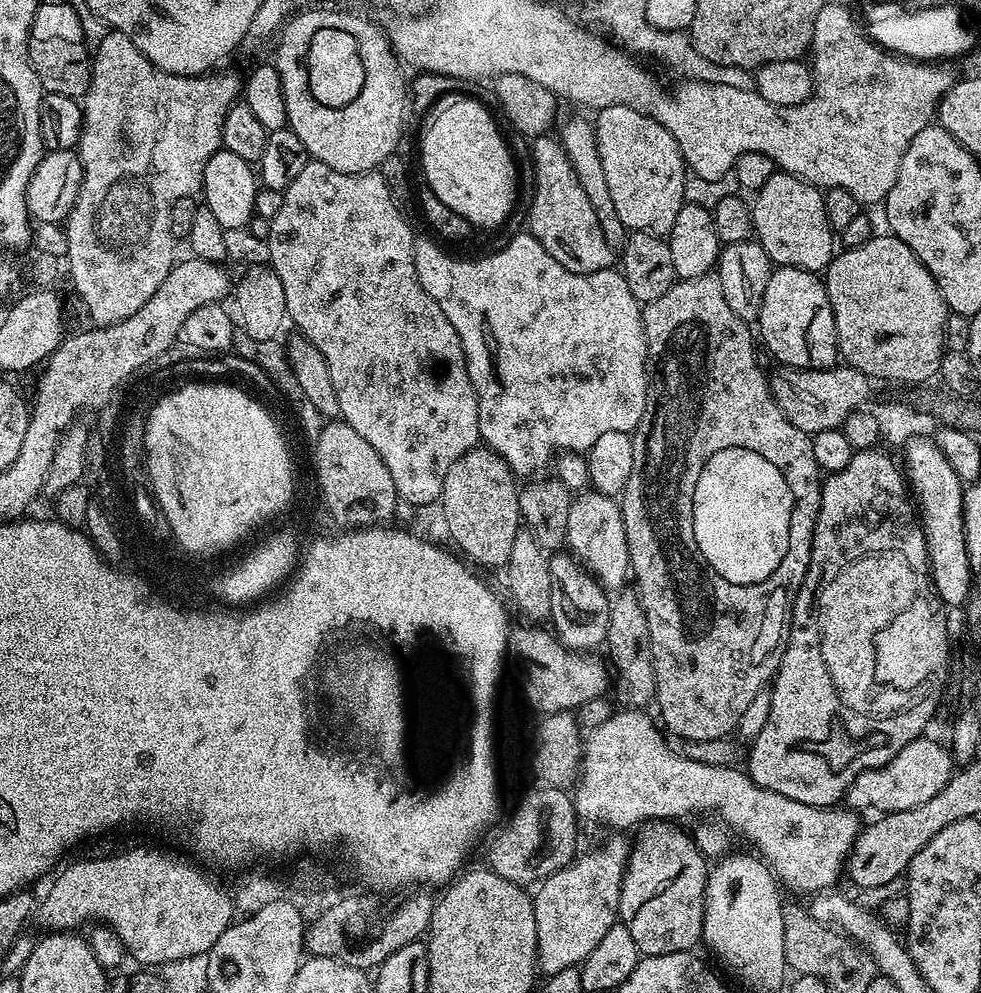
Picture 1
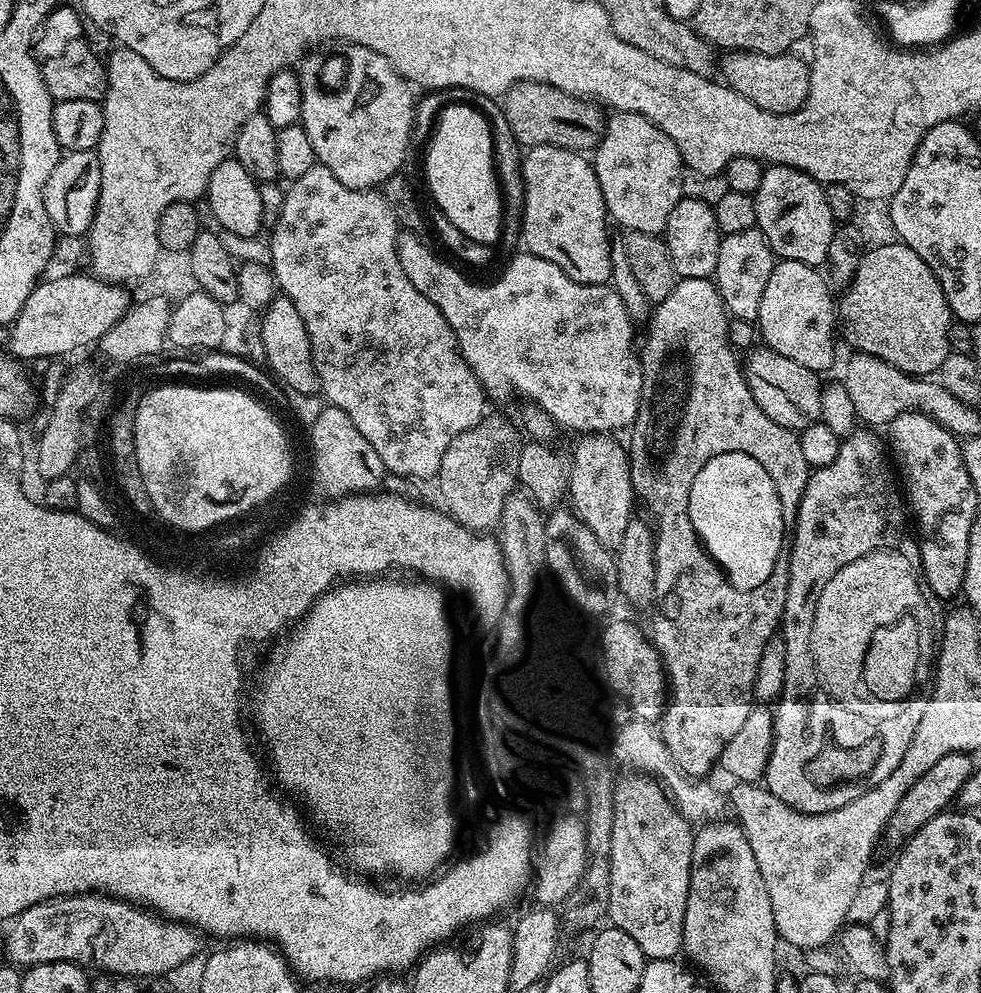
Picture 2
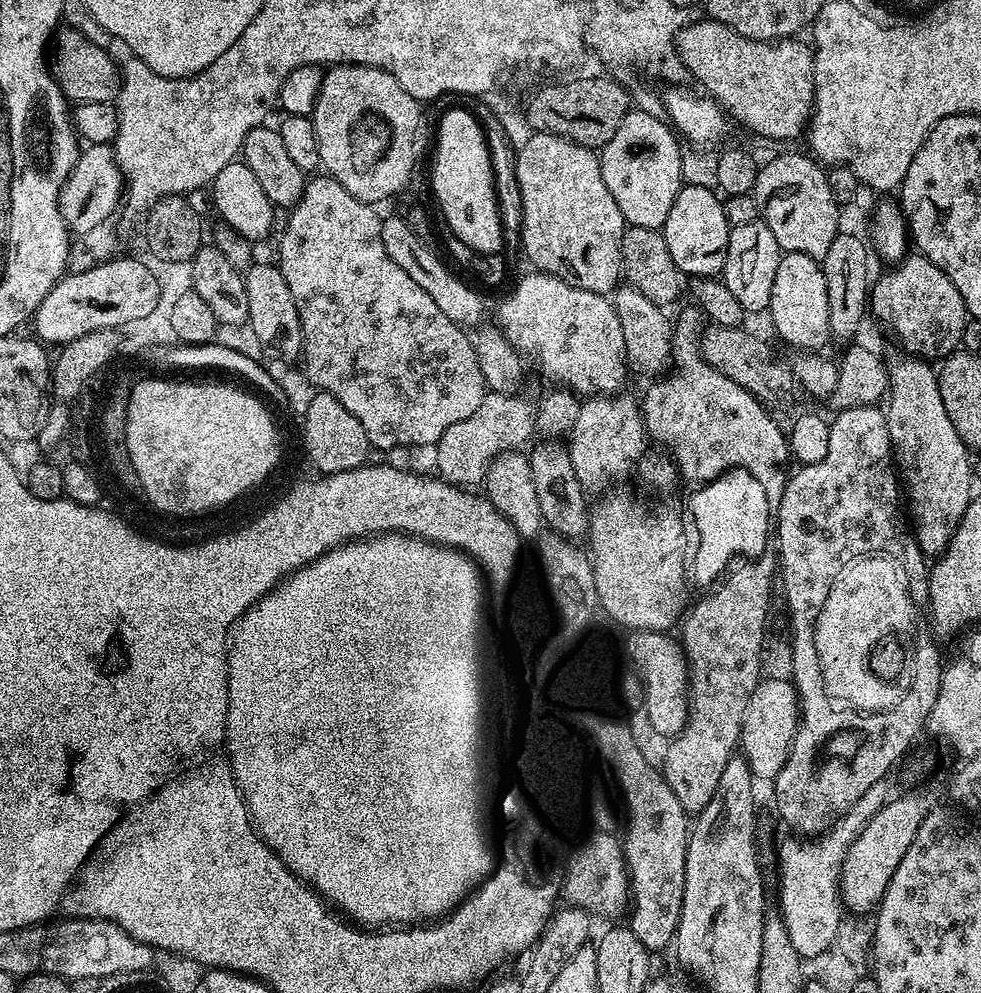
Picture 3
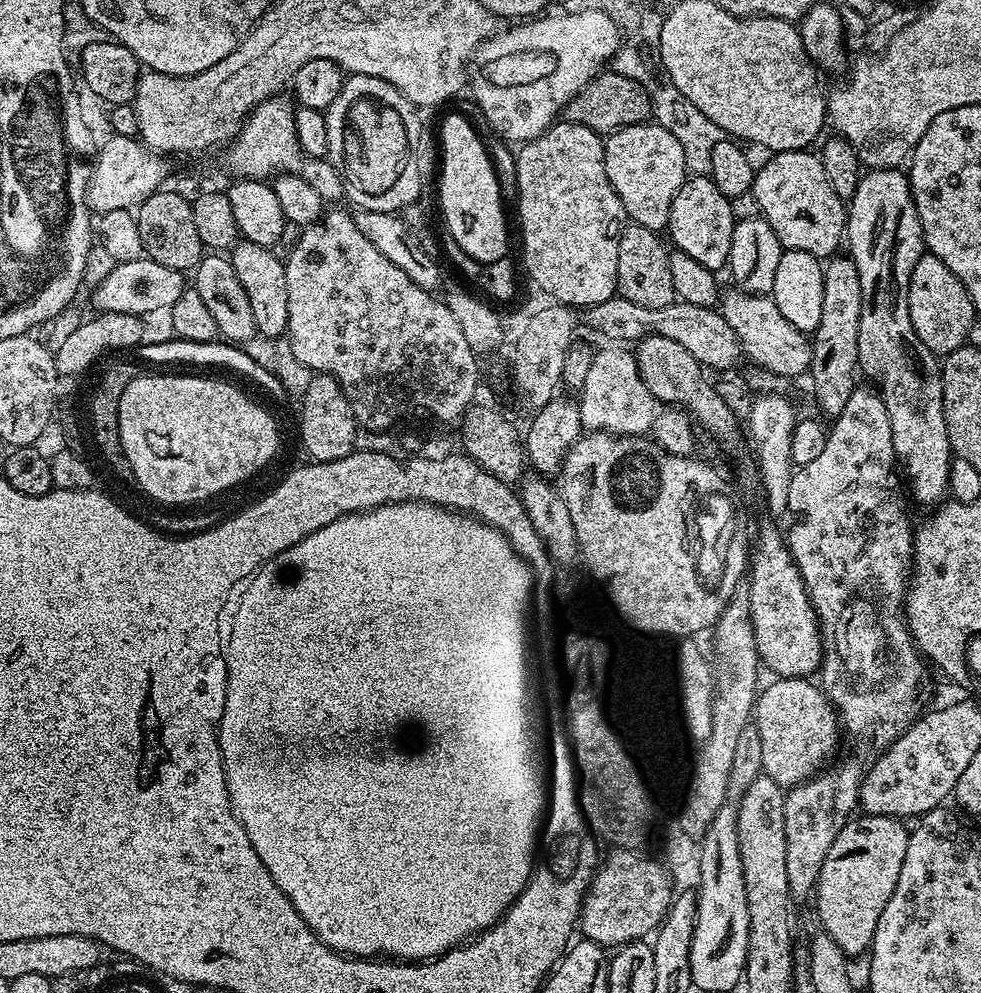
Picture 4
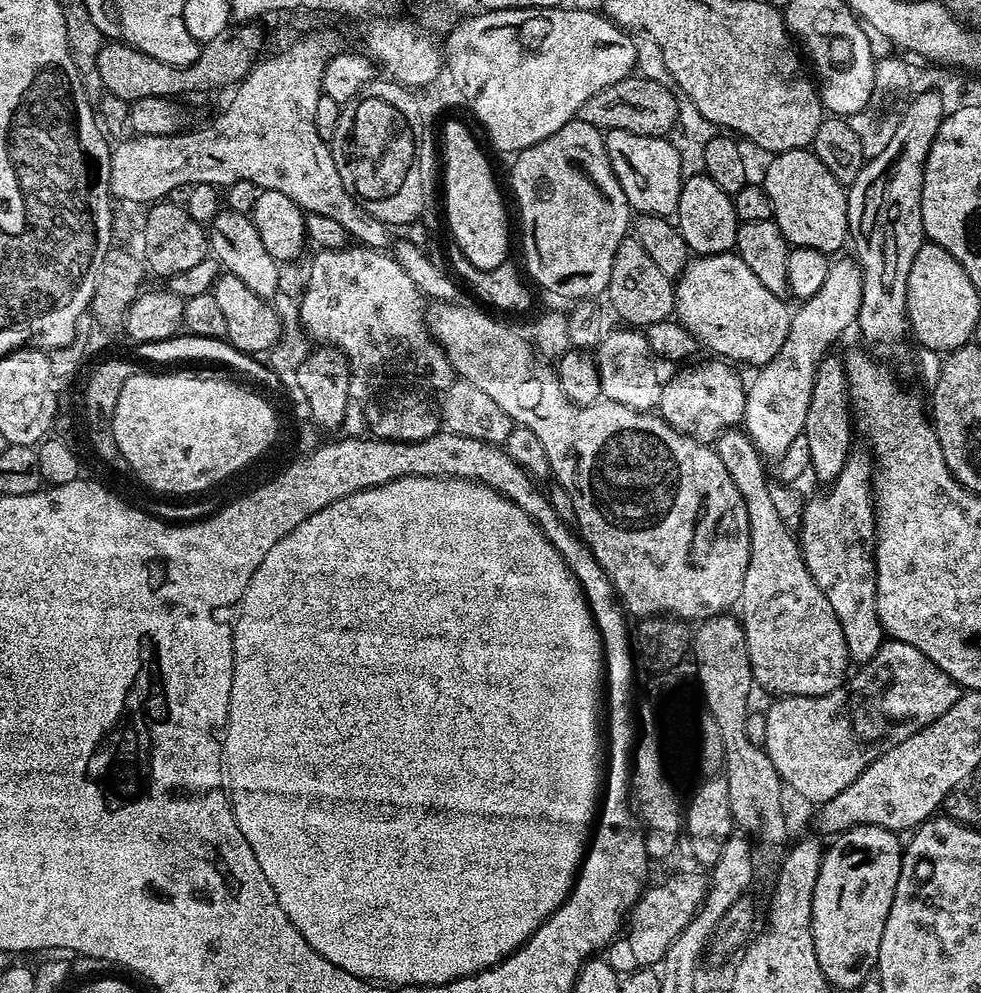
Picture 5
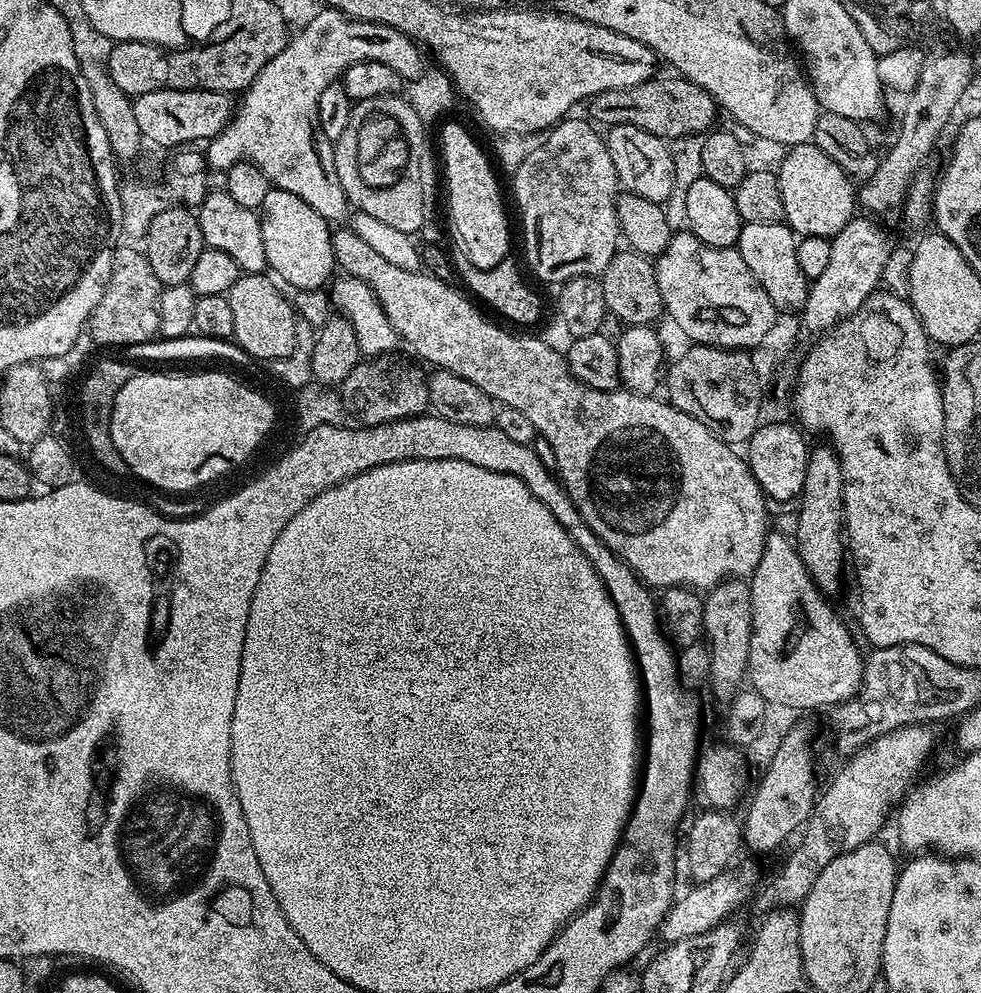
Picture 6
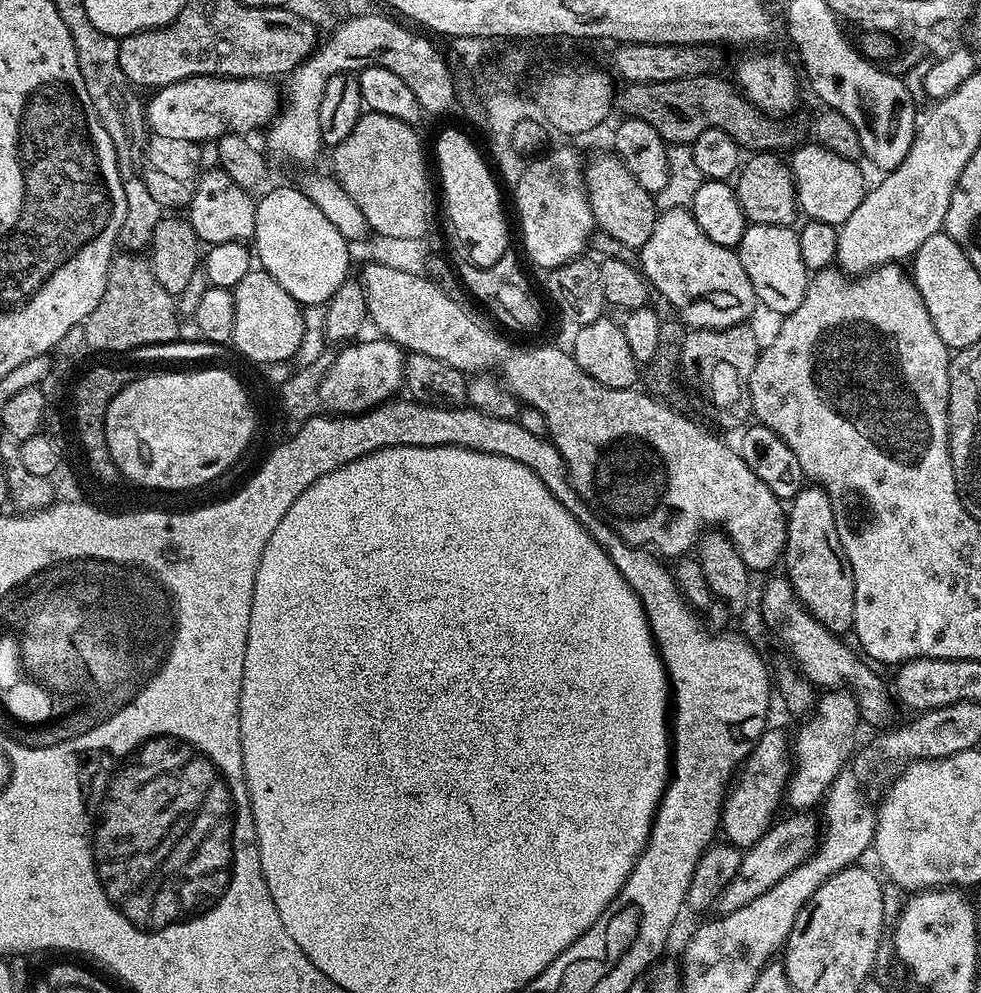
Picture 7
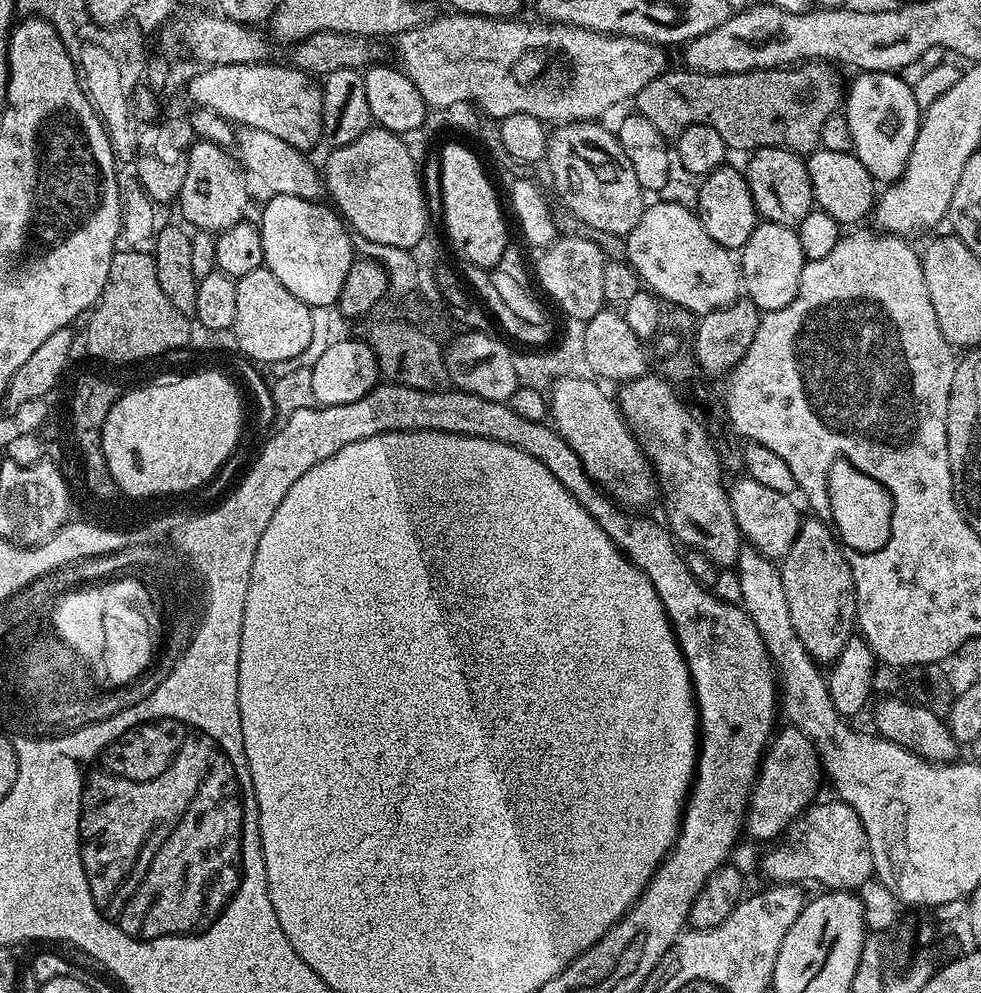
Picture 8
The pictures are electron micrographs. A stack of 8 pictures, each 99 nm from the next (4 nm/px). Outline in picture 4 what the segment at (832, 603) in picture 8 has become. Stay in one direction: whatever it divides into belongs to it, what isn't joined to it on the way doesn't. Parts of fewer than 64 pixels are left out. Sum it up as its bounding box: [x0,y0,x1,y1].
[811,254,862,418]

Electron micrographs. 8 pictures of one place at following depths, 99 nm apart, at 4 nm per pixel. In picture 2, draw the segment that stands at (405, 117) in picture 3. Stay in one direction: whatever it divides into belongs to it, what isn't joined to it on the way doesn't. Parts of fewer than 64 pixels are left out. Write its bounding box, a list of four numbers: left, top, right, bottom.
[298,42,414,190]

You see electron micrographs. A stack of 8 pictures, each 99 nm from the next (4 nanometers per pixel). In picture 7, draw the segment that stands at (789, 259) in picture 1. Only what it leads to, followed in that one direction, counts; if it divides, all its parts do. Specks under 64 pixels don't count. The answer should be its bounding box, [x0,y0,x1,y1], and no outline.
[790,143,866,226]

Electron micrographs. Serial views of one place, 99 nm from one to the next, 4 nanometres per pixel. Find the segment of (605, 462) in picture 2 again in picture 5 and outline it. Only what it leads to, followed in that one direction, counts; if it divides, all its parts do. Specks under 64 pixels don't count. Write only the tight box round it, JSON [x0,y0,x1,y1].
[594,326,663,412]

